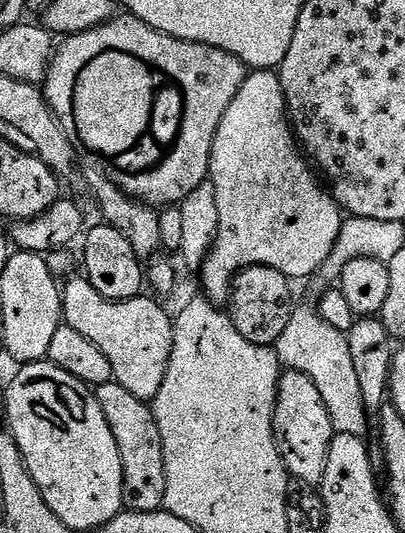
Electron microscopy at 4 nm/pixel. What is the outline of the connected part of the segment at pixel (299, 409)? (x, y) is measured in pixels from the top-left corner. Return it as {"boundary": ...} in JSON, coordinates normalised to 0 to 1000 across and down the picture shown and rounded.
{"boundary":[[[701,696],[689,707],[689,730],[684,732],[684,762],[679,764],[679,827],[689,839],[689,850],[699,871],[709,876],[709,891],[721,902],[741,901],[748,912],[795,910],[802,897],[802,867],[812,859],[812,837],[817,824],[832,816],[822,792],[812,792],[812,769],[802,769],[802,754],[793,749],[793,737],[783,724],[753,702]]]}

